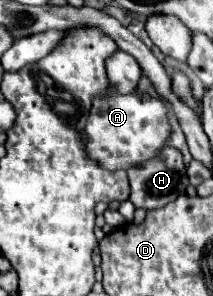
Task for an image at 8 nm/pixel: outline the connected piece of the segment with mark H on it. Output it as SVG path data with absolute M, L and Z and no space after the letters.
M166 146L156 160L150 160L142 168L130 168L130 200L136 208L162 208L186 192L188 174L182 152Z

